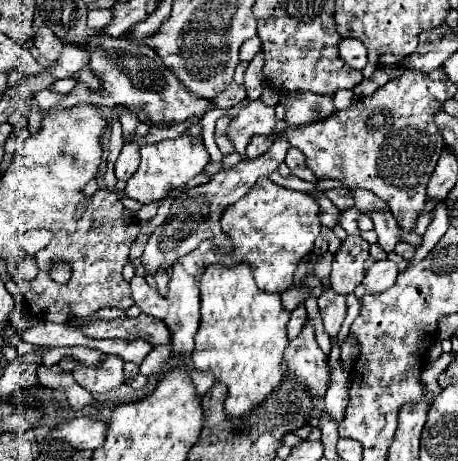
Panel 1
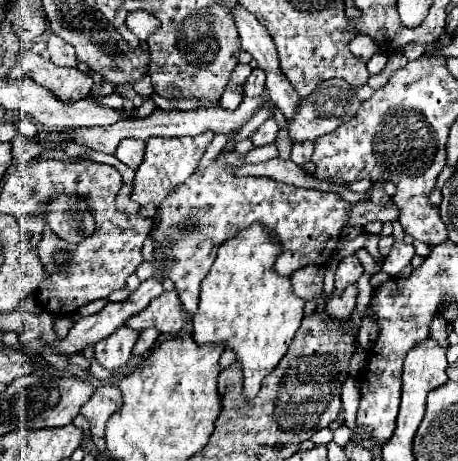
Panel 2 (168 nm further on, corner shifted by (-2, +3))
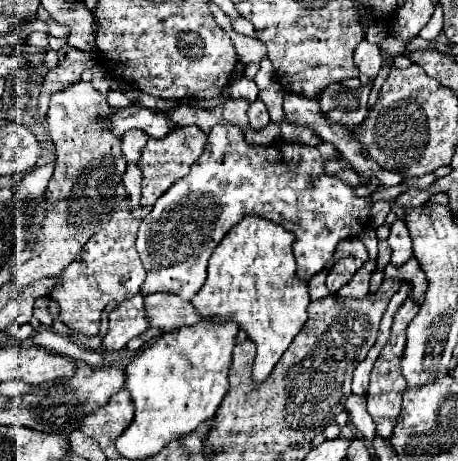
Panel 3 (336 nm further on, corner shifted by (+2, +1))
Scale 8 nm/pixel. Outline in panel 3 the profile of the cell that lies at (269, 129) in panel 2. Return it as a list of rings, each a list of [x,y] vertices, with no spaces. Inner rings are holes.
[[[256,99],[250,109],[248,109],[248,119],[250,119],[250,127],[256,129],[256,131],[262,131],[268,123],[270,123],[270,117],[268,117],[268,111],[264,107],[264,103],[260,99]]]

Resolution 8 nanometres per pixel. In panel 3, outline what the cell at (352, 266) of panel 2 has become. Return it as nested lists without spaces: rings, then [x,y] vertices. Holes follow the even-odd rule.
[[[358,257],[340,259],[340,261],[330,269],[330,273],[328,273],[328,281],[326,281],[328,289],[330,289],[332,293],[336,293],[340,287],[344,287],[344,285],[354,277],[354,273],[356,273],[360,267],[362,267],[362,259],[358,259]]]

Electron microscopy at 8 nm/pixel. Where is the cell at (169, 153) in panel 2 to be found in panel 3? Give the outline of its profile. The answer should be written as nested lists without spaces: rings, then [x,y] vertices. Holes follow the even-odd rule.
[[[188,125],[188,127],[178,127],[174,131],[170,131],[166,137],[162,139],[148,139],[146,147],[142,149],[142,157],[138,161],[140,169],[142,169],[142,199],[140,205],[148,207],[154,205],[156,199],[180,177],[186,177],[190,171],[190,165],[200,157],[202,149],[206,145],[206,133],[196,127],[196,125]]]

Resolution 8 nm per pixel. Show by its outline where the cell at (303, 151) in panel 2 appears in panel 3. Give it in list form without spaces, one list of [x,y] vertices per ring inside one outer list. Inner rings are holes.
[[[284,121],[280,125],[280,131],[282,131],[282,141],[286,141],[286,143],[298,143],[298,145],[306,145],[306,147],[316,147],[322,143],[320,137],[316,137],[310,129],[300,127],[300,125],[290,125],[288,121]]]

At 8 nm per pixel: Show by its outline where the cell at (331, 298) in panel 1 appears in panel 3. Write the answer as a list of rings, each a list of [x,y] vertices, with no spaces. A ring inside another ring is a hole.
[[[370,259],[362,265],[362,269],[350,279],[350,283],[346,283],[336,295],[338,299],[362,299],[368,295],[368,283],[370,283],[370,273],[374,271],[376,261]]]

